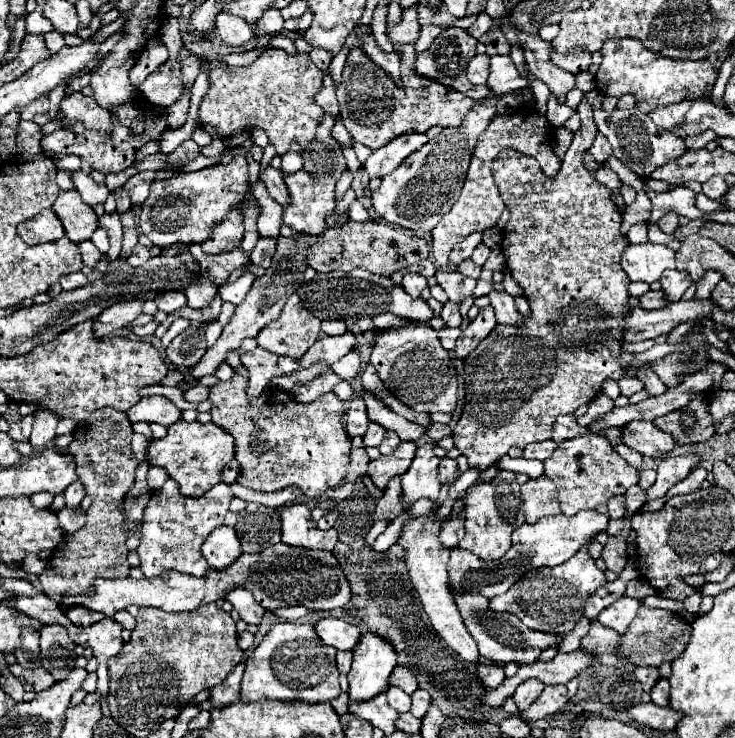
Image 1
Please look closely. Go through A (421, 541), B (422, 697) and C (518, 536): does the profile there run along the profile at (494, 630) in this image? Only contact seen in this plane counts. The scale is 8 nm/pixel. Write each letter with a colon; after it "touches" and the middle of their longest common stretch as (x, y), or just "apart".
A: touches (466, 627)
B: apart
C: touches (472, 594)

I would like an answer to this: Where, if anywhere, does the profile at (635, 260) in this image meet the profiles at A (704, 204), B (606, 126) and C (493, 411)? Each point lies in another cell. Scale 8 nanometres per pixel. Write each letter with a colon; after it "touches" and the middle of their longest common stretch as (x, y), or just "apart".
A: apart
B: apart
C: touches (621, 264)

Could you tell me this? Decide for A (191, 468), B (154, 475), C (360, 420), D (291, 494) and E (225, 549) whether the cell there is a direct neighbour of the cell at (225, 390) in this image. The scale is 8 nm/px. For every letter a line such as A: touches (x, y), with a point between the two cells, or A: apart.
A: touches (234, 446)
B: apart
C: touches (344, 423)
D: touches (271, 491)
E: apart

